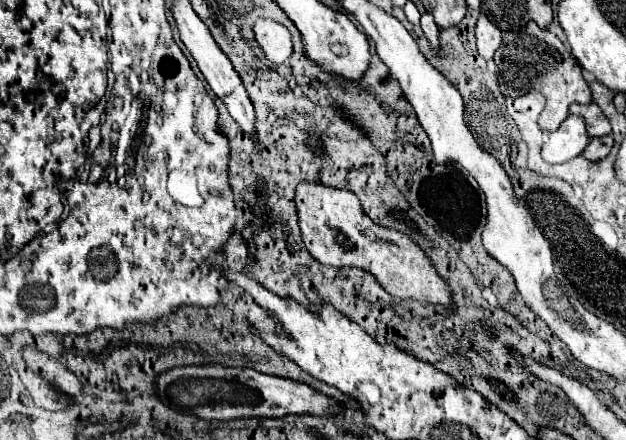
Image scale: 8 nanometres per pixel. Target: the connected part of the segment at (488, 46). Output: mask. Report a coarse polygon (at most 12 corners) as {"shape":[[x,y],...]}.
{"shape":[[480,16],[476,40],[480,56],[490,60],[502,44],[502,32]]}

